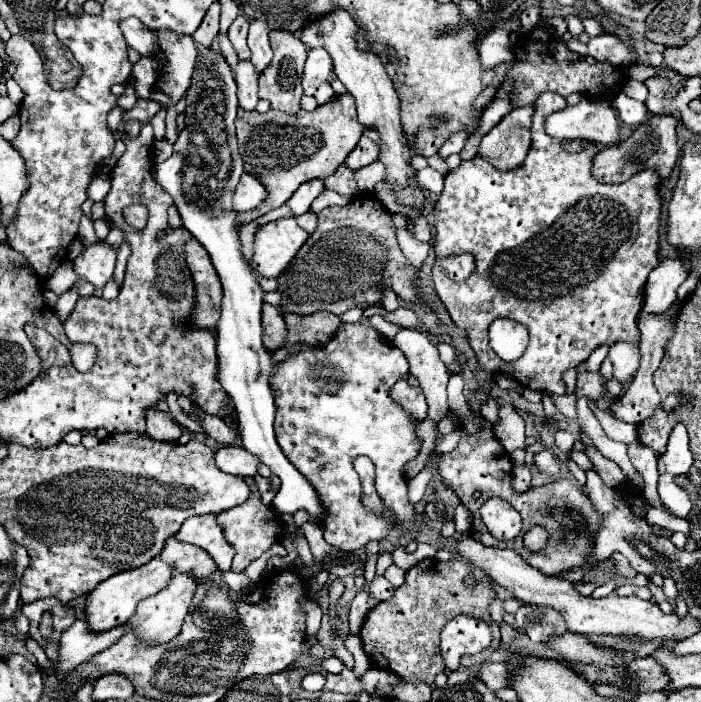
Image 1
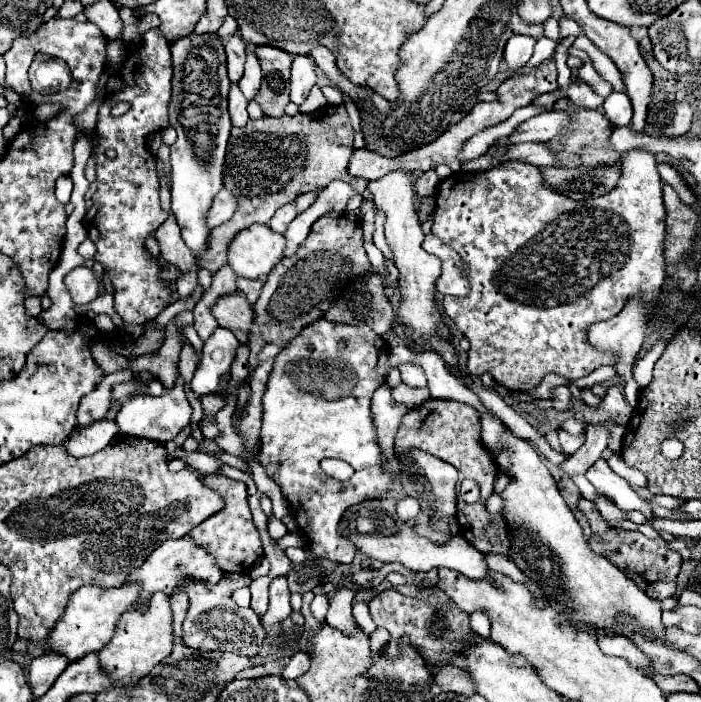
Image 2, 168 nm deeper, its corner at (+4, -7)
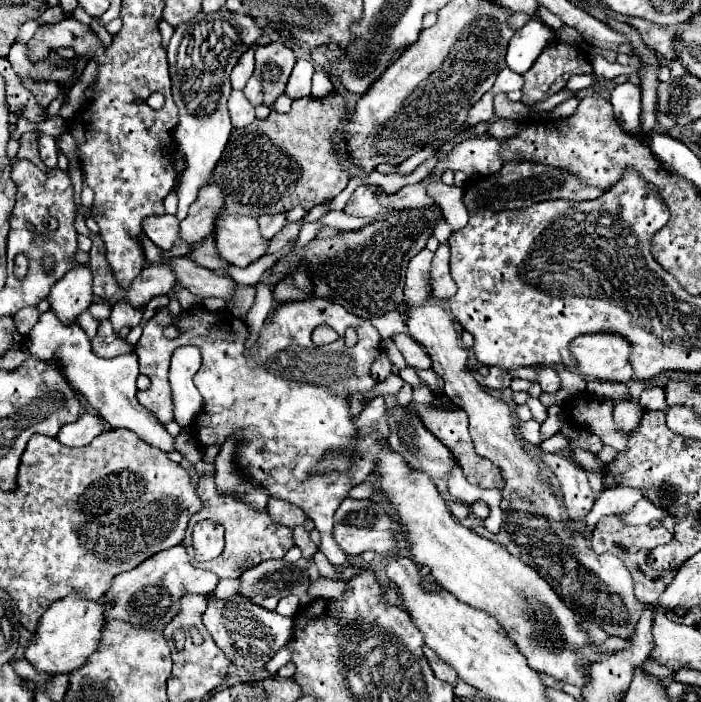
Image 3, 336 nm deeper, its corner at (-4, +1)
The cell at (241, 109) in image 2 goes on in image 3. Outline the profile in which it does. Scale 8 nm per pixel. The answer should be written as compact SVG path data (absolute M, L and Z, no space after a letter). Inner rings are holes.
M233 90L229 96L229 118L233 128L245 128L247 124L251 124L255 120L255 110L249 104L249 100L245 100L245 94L241 90Z

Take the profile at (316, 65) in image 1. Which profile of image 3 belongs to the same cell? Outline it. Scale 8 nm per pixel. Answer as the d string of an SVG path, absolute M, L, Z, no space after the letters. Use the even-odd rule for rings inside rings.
M299 58L293 72L291 72L291 76L289 76L285 94L291 100L299 100L303 96L309 96L311 94L311 76L313 76L313 72L315 72L315 66L309 60Z

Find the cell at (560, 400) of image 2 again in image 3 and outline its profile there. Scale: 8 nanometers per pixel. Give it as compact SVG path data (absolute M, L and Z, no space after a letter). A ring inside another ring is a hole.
M541 366L537 370L537 382L539 382L541 390L545 390L545 392L557 392L559 390L559 376L557 376L555 368Z

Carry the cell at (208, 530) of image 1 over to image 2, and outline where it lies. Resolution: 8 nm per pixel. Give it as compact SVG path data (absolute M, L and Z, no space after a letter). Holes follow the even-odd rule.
M183 536L183 538L177 538L177 540L167 540L165 544L161 544L151 556L149 560L143 562L143 566L139 566L137 570L133 570L133 576L129 576L129 580L139 580L143 584L143 592L141 592L141 600L135 604L135 608L145 608L147 604L147 598L149 594L161 590L161 592L169 592L173 594L173 590L177 588L177 578L175 576L183 576L183 574L189 574L189 576L197 576L199 580L209 580L209 582L217 582L221 580L223 572L221 568L217 566L217 560L205 550L201 548L199 544L195 544L195 540L191 536Z

